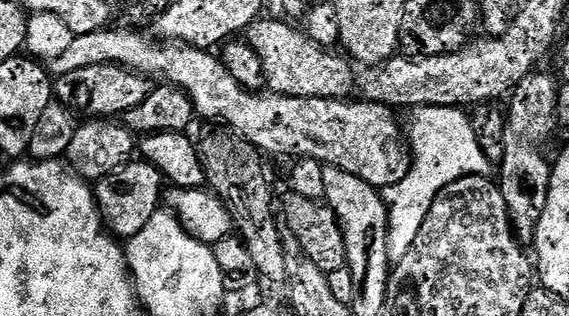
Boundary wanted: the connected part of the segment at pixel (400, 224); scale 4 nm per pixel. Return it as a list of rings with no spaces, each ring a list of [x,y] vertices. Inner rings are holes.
[[[421,105],[419,109],[411,110],[410,117],[412,122],[406,125],[406,141],[410,146],[412,166],[409,167],[406,179],[402,179],[402,183],[389,185],[382,193],[388,205],[388,250],[394,263],[400,261],[402,255],[406,255],[406,251],[410,251],[414,239],[418,239],[418,231],[422,231],[422,223],[426,223],[426,215],[434,199],[446,186],[463,177],[488,177],[494,169],[494,165],[479,146],[471,116],[463,108]]]

